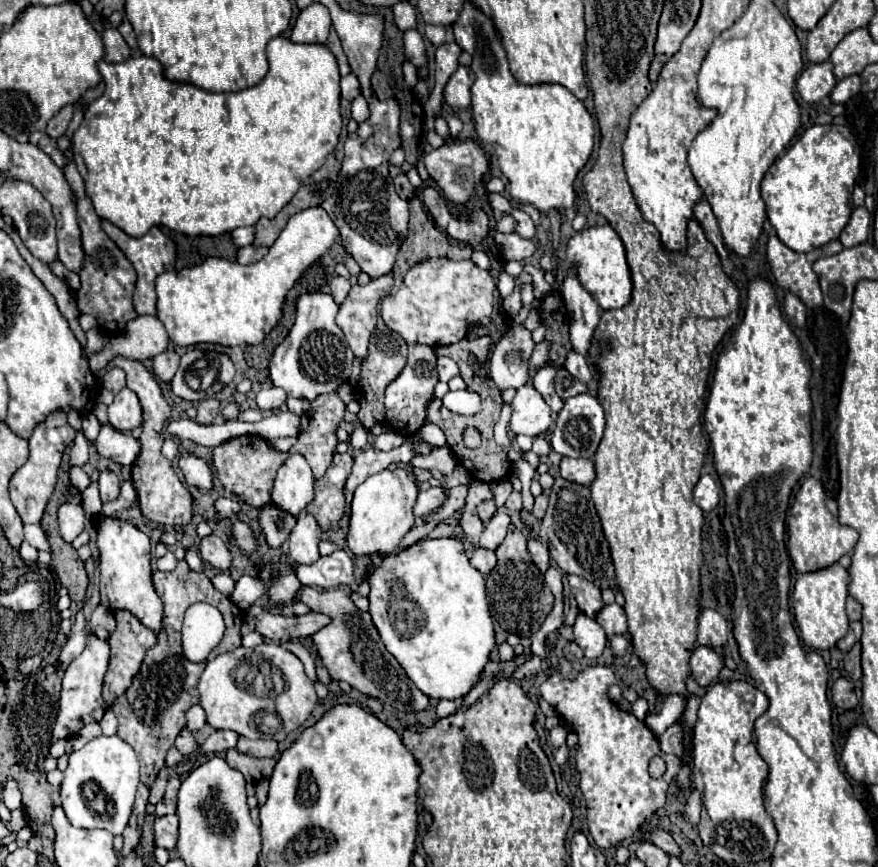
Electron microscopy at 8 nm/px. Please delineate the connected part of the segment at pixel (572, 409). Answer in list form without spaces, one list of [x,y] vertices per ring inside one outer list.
[[[591,393],[585,395],[575,395],[573,399],[567,399],[563,409],[559,411],[559,421],[555,423],[555,431],[551,433],[551,447],[553,451],[565,455],[565,457],[593,457],[601,435],[605,427],[605,411],[597,397]]]

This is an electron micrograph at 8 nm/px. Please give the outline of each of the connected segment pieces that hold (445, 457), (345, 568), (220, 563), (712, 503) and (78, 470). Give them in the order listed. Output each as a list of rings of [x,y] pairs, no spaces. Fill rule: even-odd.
[[[437,447],[431,455],[421,455],[421,457],[415,457],[411,461],[413,467],[437,469],[442,475],[450,475],[456,464],[456,457],[449,451],[449,447]]]
[[[337,549],[331,555],[319,557],[319,561],[311,565],[295,565],[293,571],[303,585],[313,585],[321,589],[335,589],[339,585],[355,583],[353,561],[343,549]]]
[[[209,535],[209,537],[201,537],[199,539],[199,555],[203,561],[211,563],[217,569],[231,569],[231,553],[227,549],[227,545],[217,537],[217,535]]]
[[[701,475],[701,479],[697,481],[697,485],[693,489],[693,501],[705,513],[709,513],[711,509],[717,507],[717,503],[719,503],[719,487],[717,487],[717,483],[715,483],[715,479],[711,475]]]
[[[70,467],[69,474],[72,485],[76,486],[81,492],[89,486],[90,478],[81,467]]]

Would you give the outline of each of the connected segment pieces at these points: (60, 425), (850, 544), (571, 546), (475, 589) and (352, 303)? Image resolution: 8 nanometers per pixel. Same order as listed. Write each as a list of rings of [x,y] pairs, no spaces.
[[[63,411],[51,413],[43,423],[39,423],[33,429],[33,435],[29,437],[29,459],[25,465],[21,465],[11,481],[9,481],[9,495],[11,501],[21,517],[23,523],[39,523],[43,517],[43,509],[55,489],[57,483],[57,469],[61,463],[63,449],[75,439],[75,429],[67,423],[67,415]]]
[[[805,477],[799,491],[795,493],[795,499],[789,508],[787,529],[787,551],[793,561],[793,567],[799,573],[833,565],[841,555],[853,551],[859,539],[859,533],[855,529],[839,525],[839,521],[827,511],[823,485],[815,477]]]
[[[555,477],[555,485],[549,493],[549,507],[541,521],[539,537],[549,543],[551,559],[567,575],[583,577],[599,589],[611,589],[613,593],[619,591],[619,585],[615,581],[615,565],[609,553],[609,543],[603,535],[601,521],[591,501],[591,491],[587,485],[577,485],[563,477]]]
[[[425,537],[403,551],[377,555],[377,559],[377,565],[367,567],[365,581],[371,589],[367,595],[369,613],[387,651],[427,697],[457,699],[467,695],[489,661],[495,647],[495,631],[485,593],[485,577],[469,563],[463,541],[455,537]]]
[[[371,281],[369,285],[351,287],[347,299],[341,303],[337,325],[343,329],[349,347],[359,359],[367,355],[369,337],[377,321],[379,301],[381,299],[377,297],[377,285]]]

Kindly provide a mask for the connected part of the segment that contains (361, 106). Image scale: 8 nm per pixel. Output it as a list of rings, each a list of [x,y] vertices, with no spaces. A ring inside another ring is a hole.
[[[359,95],[359,97],[353,101],[353,107],[351,107],[351,111],[353,111],[353,119],[355,119],[357,123],[363,123],[363,121],[369,117],[367,101],[363,99],[363,95]]]

